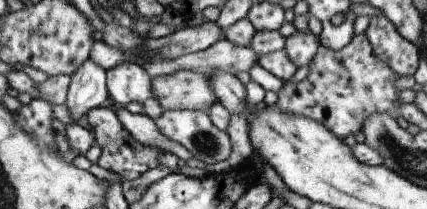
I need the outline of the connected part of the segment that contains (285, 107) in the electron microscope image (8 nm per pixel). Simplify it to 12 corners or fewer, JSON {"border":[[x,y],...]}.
{"border":[[365,32],[321,44],[274,105],[360,137],[400,76]]}

